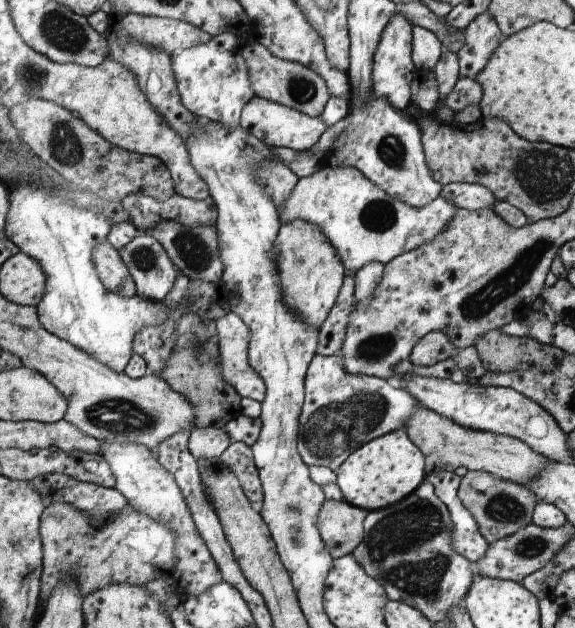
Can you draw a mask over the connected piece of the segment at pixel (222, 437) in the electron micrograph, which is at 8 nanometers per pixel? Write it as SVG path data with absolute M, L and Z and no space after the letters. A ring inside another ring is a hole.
M195 427L189 434L189 451L198 459L218 459L232 442L224 429Z

